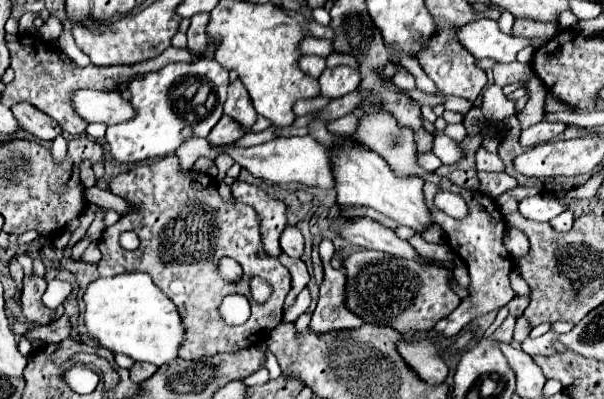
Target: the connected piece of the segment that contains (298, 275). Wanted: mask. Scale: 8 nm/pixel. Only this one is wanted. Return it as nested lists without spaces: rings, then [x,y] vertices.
[[[281,254],[281,256],[279,256],[279,262],[281,262],[285,268],[289,268],[292,277],[291,286],[293,286],[293,288],[291,288],[284,303],[284,310],[286,311],[294,304],[297,294],[307,286],[307,282],[309,282],[309,272],[307,272],[307,266],[303,264],[303,260],[287,258],[287,256]]]

